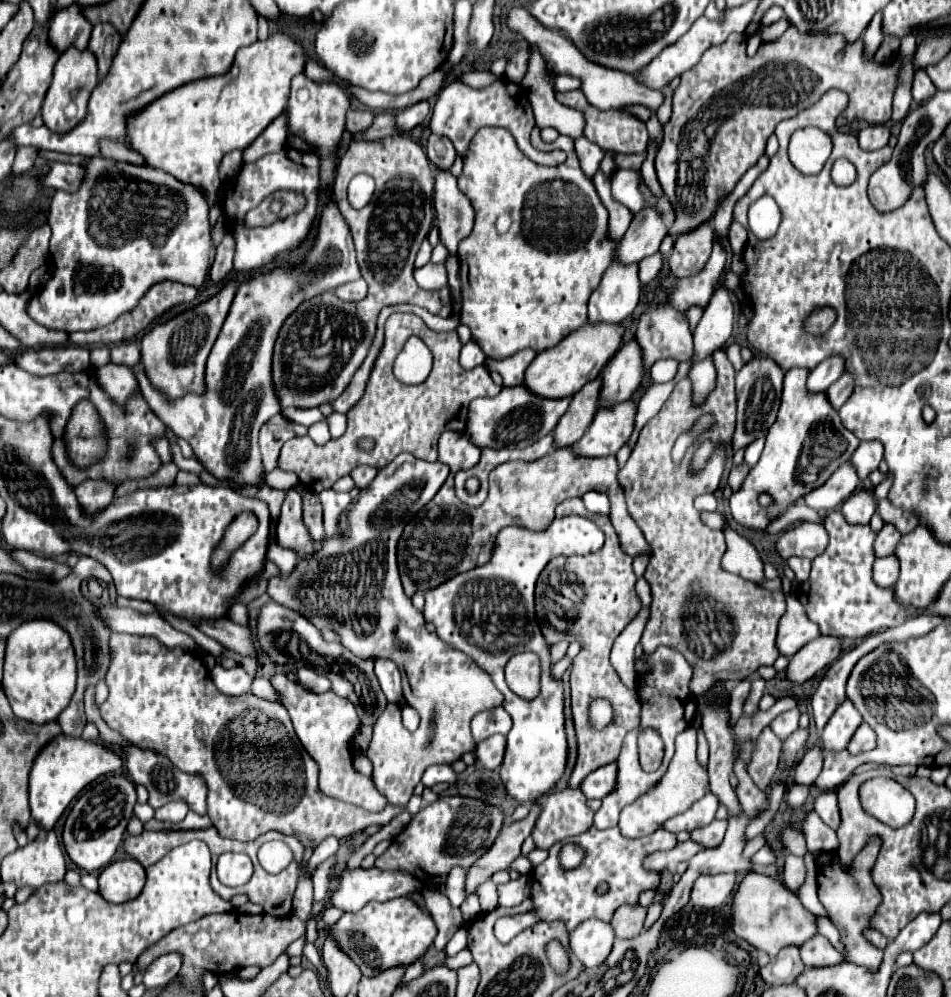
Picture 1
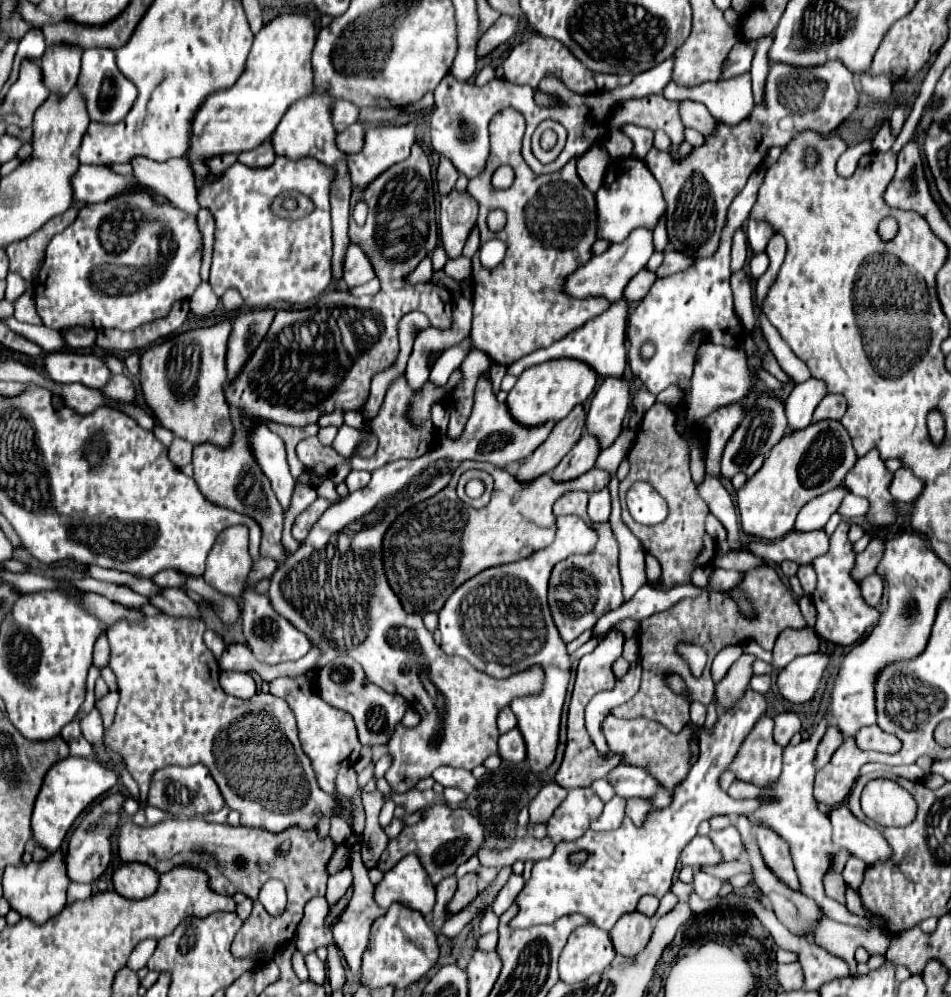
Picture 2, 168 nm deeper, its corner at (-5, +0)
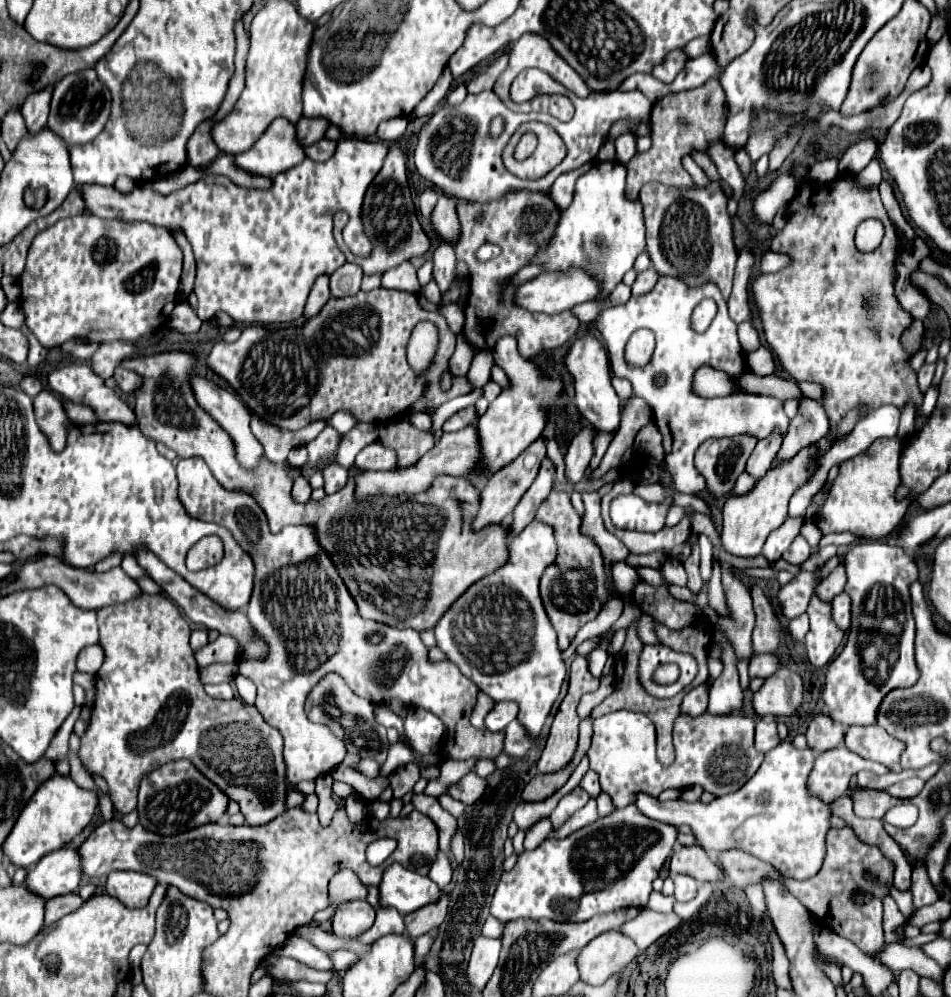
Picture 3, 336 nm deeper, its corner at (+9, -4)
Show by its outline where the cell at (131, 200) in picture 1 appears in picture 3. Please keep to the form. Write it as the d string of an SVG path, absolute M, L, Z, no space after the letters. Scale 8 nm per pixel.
M93 214L63 218L39 232L29 248L27 266L19 278L25 324L45 348L63 344L71 338L85 338L97 344L111 340L139 340L167 324L169 314L179 300L177 286L181 266L183 252L173 234L161 226L151 226L147 222L103 220Z

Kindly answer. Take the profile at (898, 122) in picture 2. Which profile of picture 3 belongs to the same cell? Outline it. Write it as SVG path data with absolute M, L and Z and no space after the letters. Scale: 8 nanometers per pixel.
M867 138L865 142L857 142L855 146L851 146L839 158L839 166L837 166L839 174L847 174L847 172L857 174L857 172L861 172L871 162L875 150L877 150L877 144L875 144L873 138Z

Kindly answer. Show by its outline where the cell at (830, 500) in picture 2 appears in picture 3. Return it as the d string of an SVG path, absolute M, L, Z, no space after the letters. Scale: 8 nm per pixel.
M787 518L777 530L773 530L763 546L763 558L773 564L777 562L785 550L789 550L791 542L795 540L795 536L799 534L799 528L801 528L803 520L801 518Z

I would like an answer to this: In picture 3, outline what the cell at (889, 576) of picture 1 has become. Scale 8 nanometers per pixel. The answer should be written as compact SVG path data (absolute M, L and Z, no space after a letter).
M841 592L839 596L833 598L831 602L833 606L833 622L837 622L837 626L841 626L841 630L849 630L851 624L851 600L845 592Z

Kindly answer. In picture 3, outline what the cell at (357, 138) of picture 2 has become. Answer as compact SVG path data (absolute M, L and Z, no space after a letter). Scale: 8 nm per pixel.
M323 138L323 140L315 142L313 146L307 146L305 148L305 156L315 160L315 162L325 162L325 160L329 160L333 156L335 146L337 146L337 142L331 142L331 140Z

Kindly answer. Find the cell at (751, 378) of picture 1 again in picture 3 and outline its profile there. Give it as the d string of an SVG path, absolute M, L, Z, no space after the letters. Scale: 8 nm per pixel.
M709 438L695 454L695 466L705 476L707 494L713 500L727 498L733 492L737 476L745 470L745 462L755 448L755 438Z

